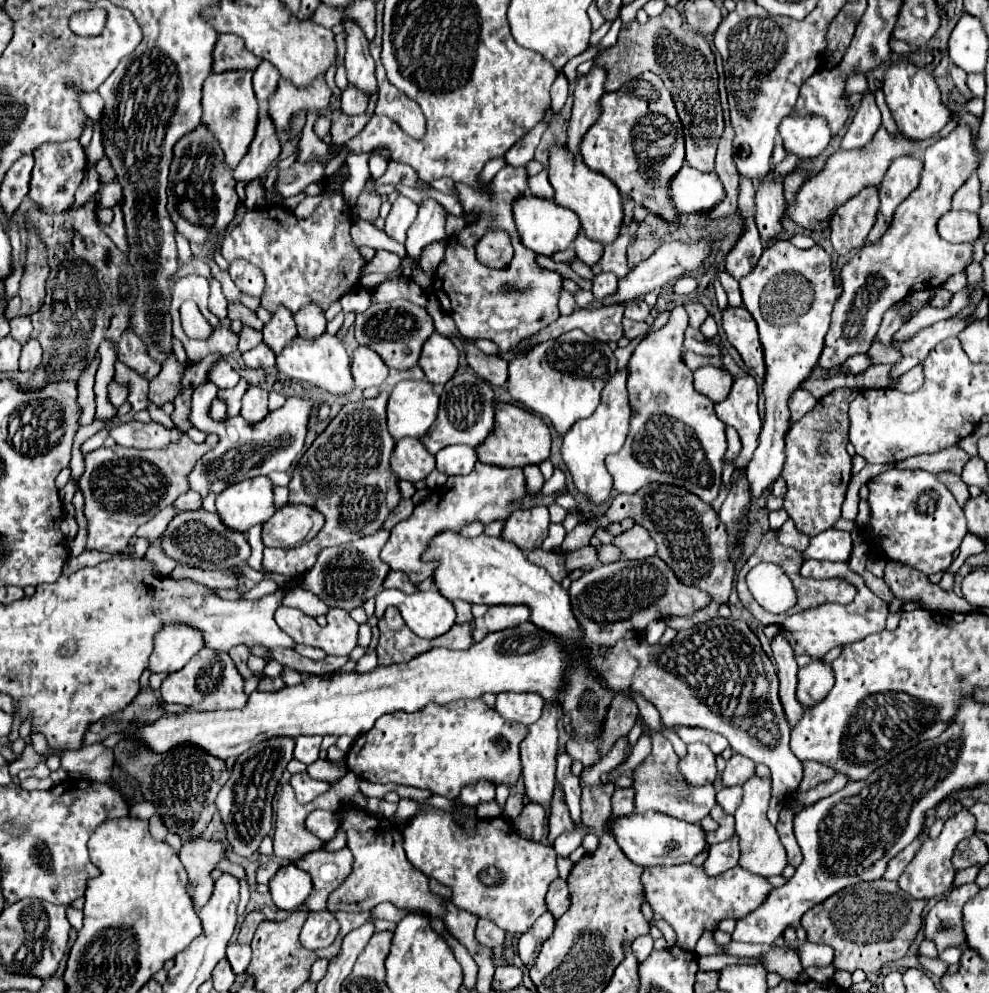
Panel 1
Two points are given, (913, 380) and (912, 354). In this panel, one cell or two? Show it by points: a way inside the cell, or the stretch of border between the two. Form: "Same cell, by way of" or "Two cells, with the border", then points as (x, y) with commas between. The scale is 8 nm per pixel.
Two cells, with the border (895, 365), (891, 373), (894, 379), (903, 376), (911, 369), (913, 369), (915, 366), (920, 364)

